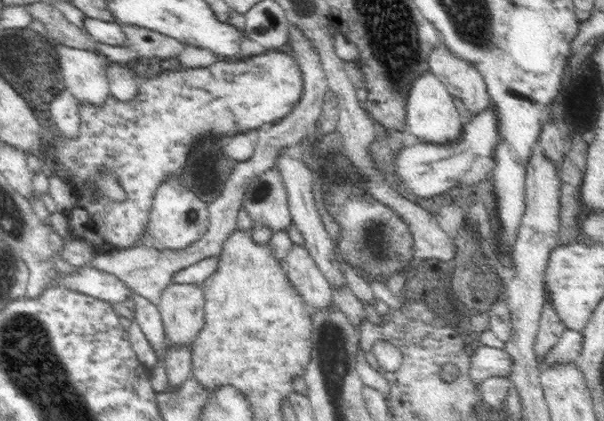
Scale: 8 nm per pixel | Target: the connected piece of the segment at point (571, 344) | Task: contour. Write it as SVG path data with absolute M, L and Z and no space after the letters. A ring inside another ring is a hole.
M567 327L561 338L557 340L557 344L553 344L551 350L545 354L545 358L543 360L537 359L539 368L543 369L557 363L575 362L581 354L582 342L582 333Z

